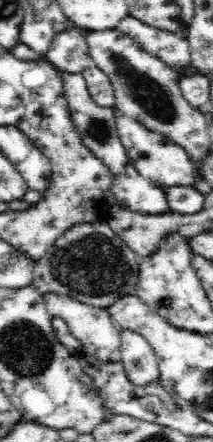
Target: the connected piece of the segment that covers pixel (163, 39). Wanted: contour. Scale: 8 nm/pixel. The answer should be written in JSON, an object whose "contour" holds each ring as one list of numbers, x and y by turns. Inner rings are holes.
{"contour":[[132,16,124,18,117,29,131,36,145,51,171,66,187,67,191,62,191,48,184,36,149,26]]}

